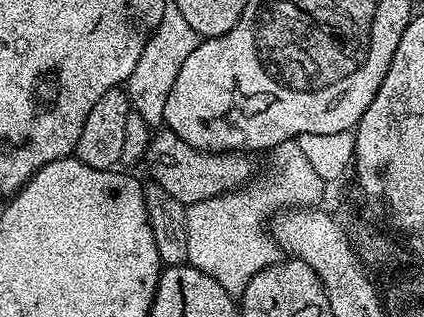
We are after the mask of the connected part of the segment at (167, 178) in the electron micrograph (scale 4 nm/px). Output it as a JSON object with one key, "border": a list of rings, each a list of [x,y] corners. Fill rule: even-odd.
{"border":[[[161,128],[150,137],[149,146],[143,155],[145,166],[154,183],[168,195],[191,208],[203,200],[211,200],[220,194],[240,190],[254,177],[253,162],[245,152],[210,152],[197,150],[187,140],[175,136],[168,128]]]}

